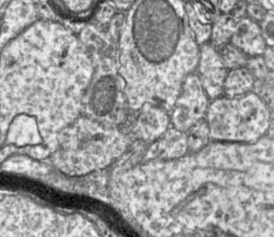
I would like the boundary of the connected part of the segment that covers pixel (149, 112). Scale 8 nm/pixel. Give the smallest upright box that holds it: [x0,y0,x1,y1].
[132,104,171,144]

